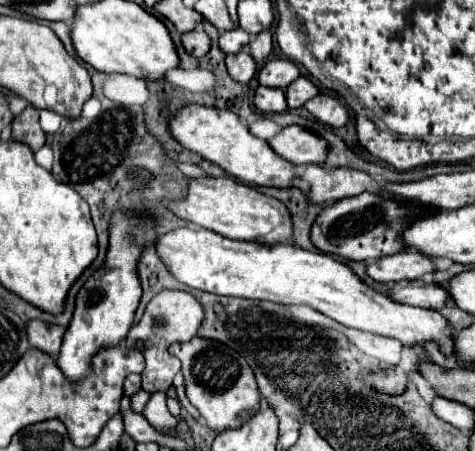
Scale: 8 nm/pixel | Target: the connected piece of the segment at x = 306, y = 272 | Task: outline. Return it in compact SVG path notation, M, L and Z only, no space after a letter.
M179 228L163 234L155 244L169 272L183 284L223 296L269 300L279 304L307 304L335 322L399 340L411 348L415 344L435 342L445 356L453 356L453 330L437 310L415 308L391 300L365 284L347 264L323 252L309 252L295 244L263 246L223 238L203 228Z

